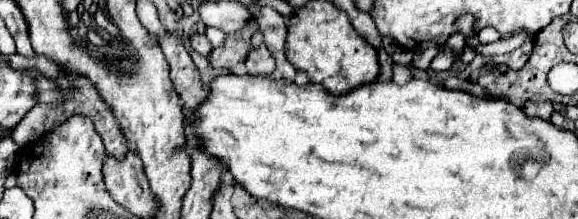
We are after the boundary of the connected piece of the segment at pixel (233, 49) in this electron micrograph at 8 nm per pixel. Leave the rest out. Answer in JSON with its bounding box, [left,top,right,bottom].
[209,21,255,71]

